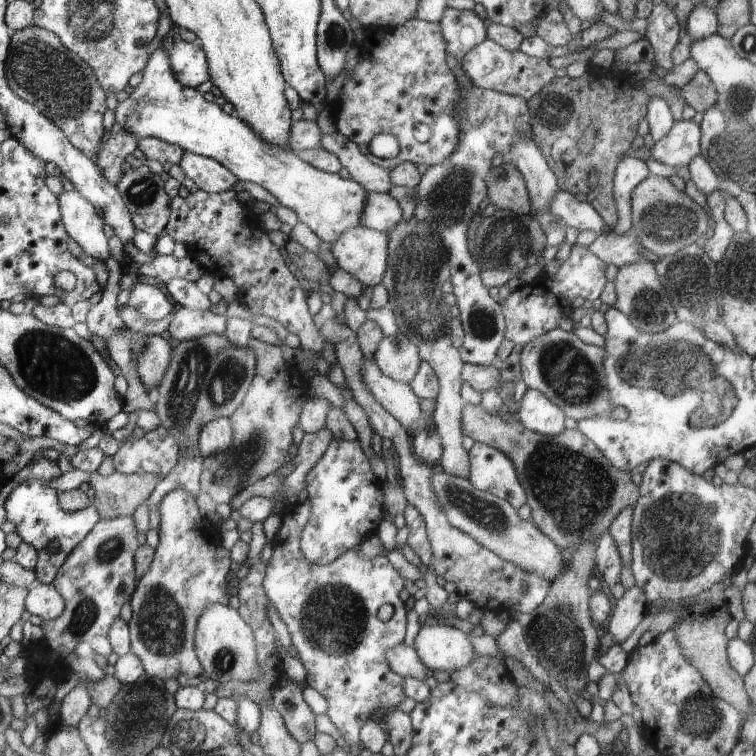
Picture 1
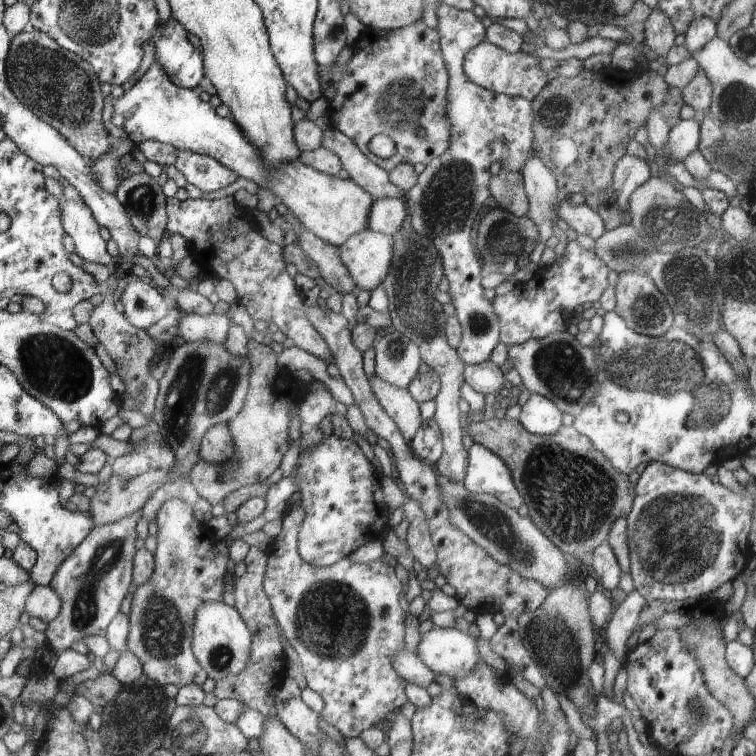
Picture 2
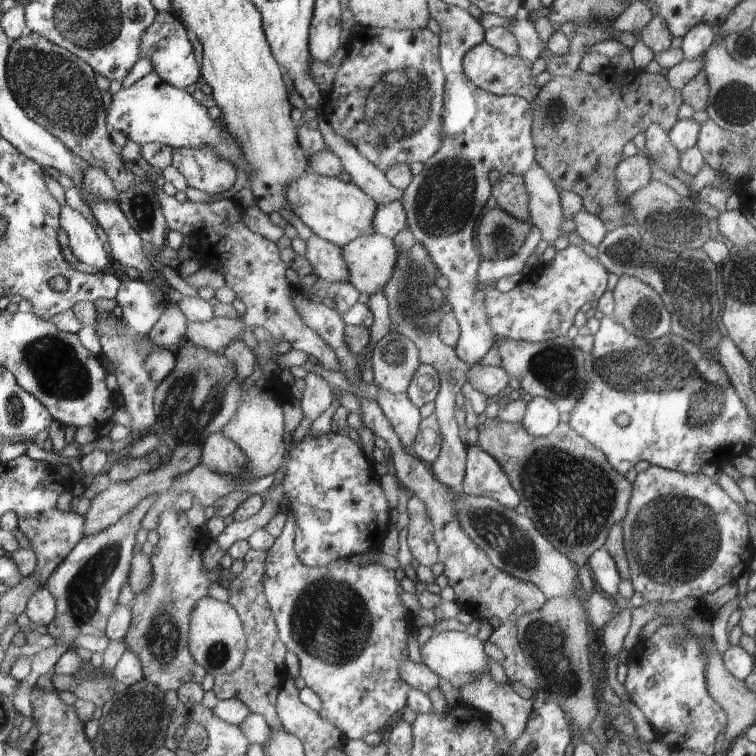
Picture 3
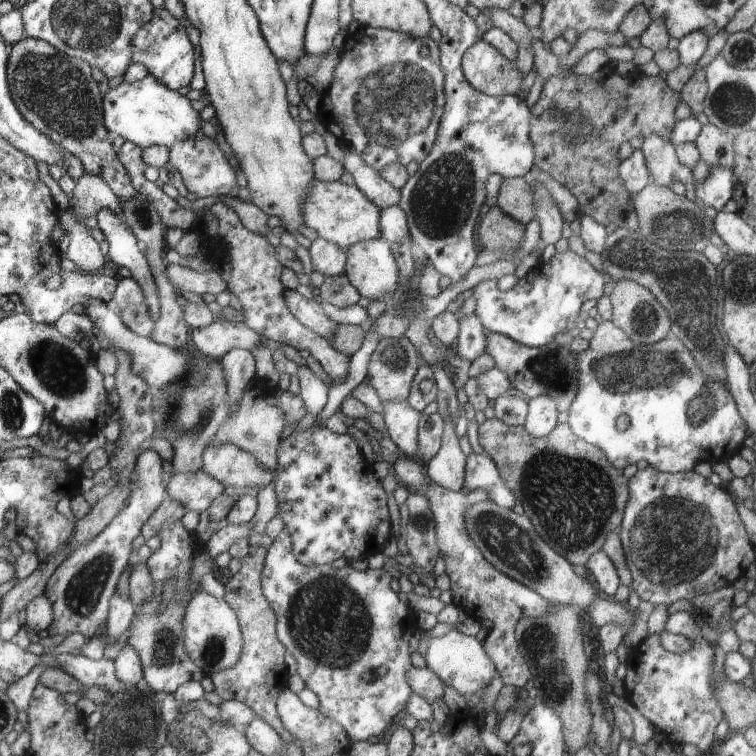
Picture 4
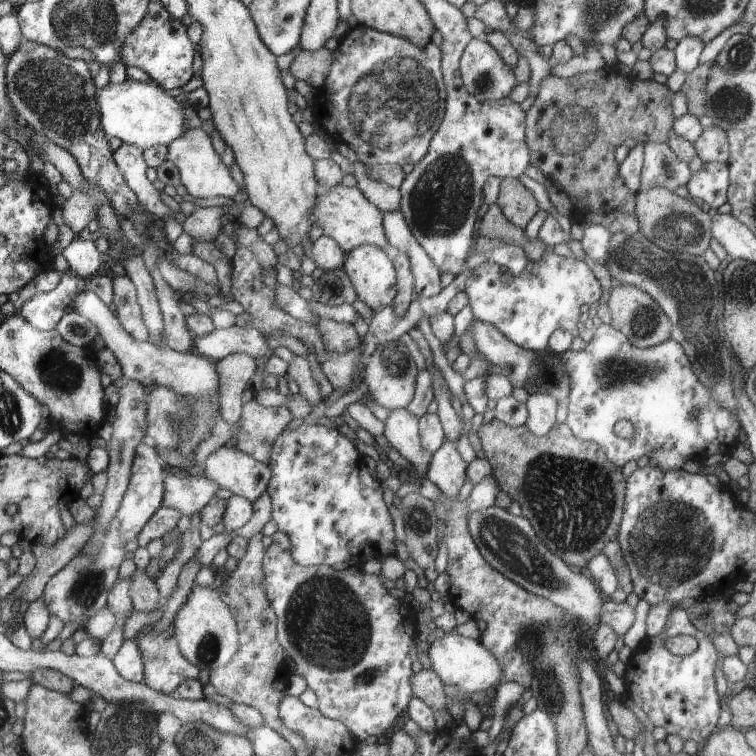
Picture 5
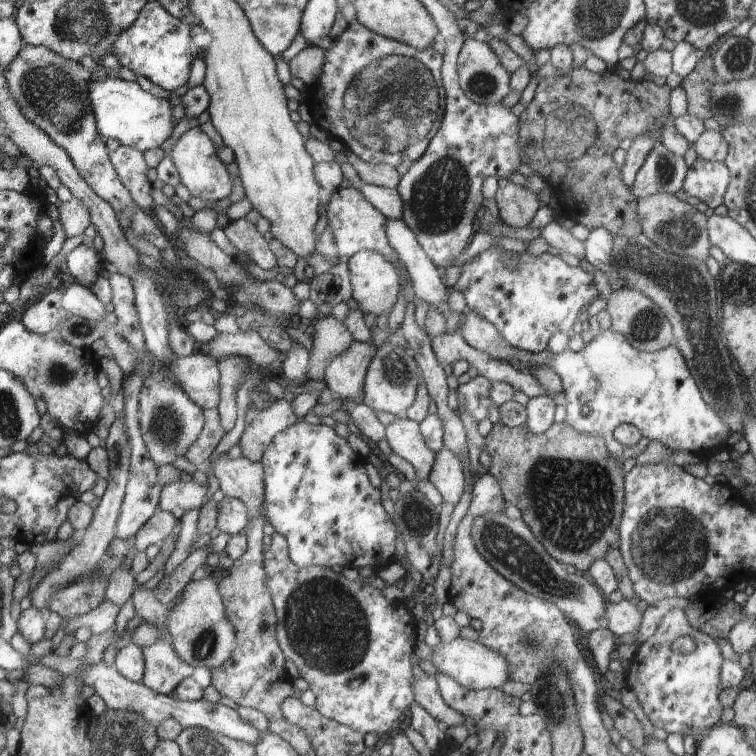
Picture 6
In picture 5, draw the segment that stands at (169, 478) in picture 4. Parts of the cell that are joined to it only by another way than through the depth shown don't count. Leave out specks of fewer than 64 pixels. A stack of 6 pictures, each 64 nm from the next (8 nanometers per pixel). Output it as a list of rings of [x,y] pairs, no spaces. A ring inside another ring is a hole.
[[[167,471],[163,506],[178,510],[183,515],[200,513],[216,497],[219,489],[220,486],[210,481],[208,477],[176,476],[176,474],[173,475]]]

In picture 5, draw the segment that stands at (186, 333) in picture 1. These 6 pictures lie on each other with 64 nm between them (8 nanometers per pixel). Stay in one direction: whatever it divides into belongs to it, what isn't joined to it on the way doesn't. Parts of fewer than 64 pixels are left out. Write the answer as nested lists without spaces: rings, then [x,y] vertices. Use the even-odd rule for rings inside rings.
[[[236,324],[230,328],[214,328],[208,335],[195,336],[193,344],[196,350],[212,362],[223,360],[233,353],[245,353],[251,358],[265,354],[268,358],[274,355],[269,349],[267,338],[251,326],[240,328]]]

